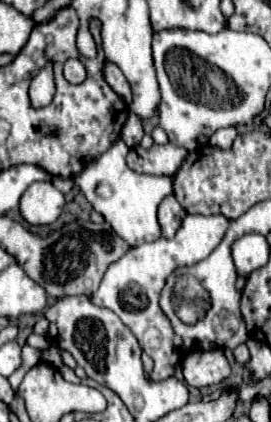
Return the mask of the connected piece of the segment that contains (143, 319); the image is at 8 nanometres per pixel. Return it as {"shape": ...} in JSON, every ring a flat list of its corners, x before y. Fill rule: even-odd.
{"shape":[[187,215,173,239,157,239,131,247,121,259,109,265,99,289,91,295,91,301,99,307,107,307,127,323,133,335,139,339,141,349,155,361,149,381,163,381,175,373,175,367,183,357,183,341,175,337,171,321,159,307,159,295,167,277,181,267,191,267,211,253,223,239,229,227,229,219,223,215]]}

